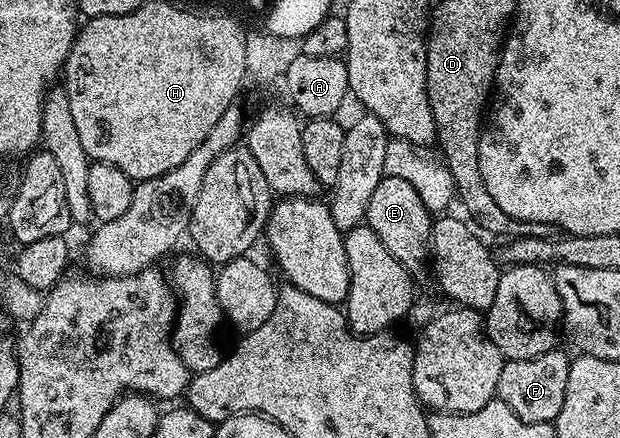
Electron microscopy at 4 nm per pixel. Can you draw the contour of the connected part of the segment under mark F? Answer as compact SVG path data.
M561 348L543 352L543 356L535 356L531 360L507 360L503 364L503 372L499 372L496 401L507 404L507 408L511 408L511 412L524 422L556 422L559 408L563 408L563 396L567 396L570 361L570 355L565 355Z

